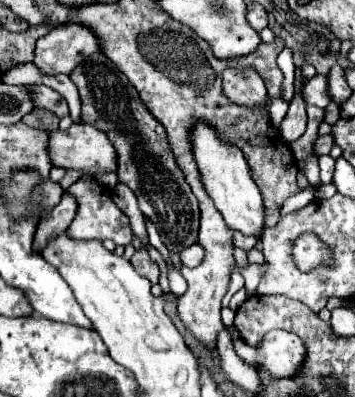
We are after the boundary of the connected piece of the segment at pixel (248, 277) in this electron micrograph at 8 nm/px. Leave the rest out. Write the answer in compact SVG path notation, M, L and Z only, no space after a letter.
M236 264L236 270L240 270L242 276L244 276L244 280L246 280L244 288L246 288L248 296L254 296L254 294L256 294L258 282L260 282L260 278L262 278L262 268L264 268L264 266L258 266L258 264L248 264L248 268L240 268L240 266Z

